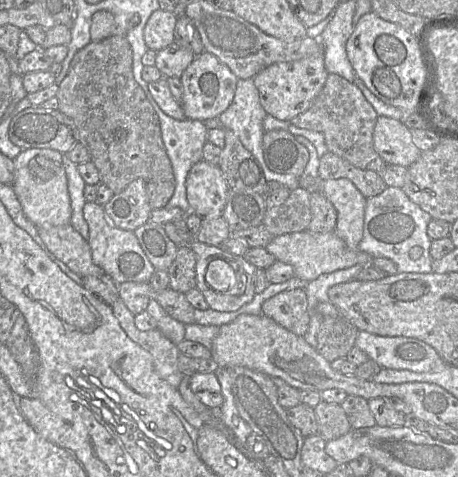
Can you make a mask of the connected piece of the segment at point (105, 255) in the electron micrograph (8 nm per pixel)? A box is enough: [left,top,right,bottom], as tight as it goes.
[83,201,155,284]

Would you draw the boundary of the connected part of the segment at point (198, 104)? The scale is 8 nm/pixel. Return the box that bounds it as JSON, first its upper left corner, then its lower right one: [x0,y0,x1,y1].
[180,51,238,121]

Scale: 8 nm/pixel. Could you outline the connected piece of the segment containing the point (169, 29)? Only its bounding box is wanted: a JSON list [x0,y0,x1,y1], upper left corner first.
[144,9,177,51]

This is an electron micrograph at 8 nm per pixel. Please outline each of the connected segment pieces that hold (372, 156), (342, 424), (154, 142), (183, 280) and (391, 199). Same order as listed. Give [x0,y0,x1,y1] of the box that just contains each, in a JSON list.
[[289,73,388,173],[313,400,352,441],[55,35,175,210],[169,246,196,294],[358,186,433,273]]

